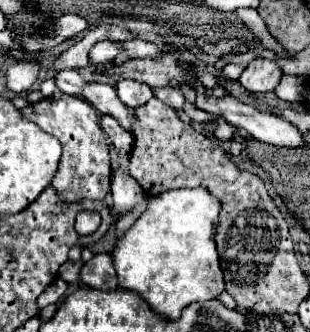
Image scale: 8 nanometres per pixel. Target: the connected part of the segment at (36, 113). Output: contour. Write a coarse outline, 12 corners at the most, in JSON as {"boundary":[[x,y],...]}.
{"boundary":[[44,98],[20,110],[64,148],[52,186],[104,200],[110,146],[92,104]]}

